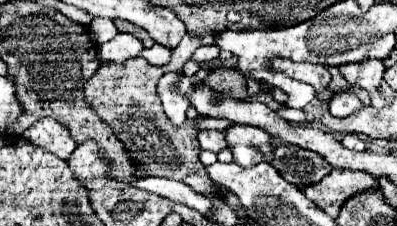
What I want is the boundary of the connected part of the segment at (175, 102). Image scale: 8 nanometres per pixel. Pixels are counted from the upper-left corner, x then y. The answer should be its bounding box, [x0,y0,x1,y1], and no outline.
[157,73,189,125]

